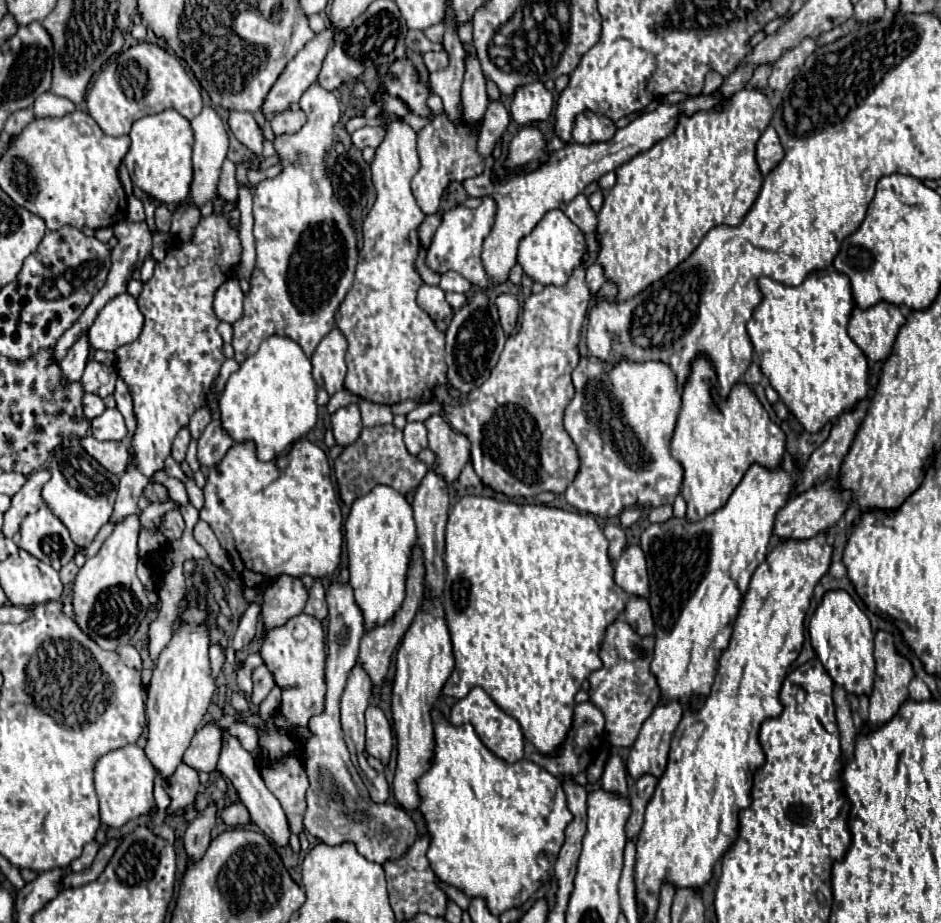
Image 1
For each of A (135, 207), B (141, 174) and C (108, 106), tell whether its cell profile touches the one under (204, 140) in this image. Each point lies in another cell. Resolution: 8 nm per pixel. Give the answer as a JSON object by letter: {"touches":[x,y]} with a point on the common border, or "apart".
{"A":"apart","B":{"touches":[191,158]},"C":{"touches":[197,115]}}

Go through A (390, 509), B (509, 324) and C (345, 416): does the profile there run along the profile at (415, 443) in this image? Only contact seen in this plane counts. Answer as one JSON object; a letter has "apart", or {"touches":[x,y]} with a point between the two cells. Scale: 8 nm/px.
{"A":"apart","B":"apart","C":"apart"}

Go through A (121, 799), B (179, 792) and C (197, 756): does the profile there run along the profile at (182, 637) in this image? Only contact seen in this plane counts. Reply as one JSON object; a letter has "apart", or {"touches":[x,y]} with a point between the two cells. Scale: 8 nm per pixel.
{"A":{"touches":[148,760]},"B":{"touches":[172,773]},"C":{"touches":[189,745]}}

